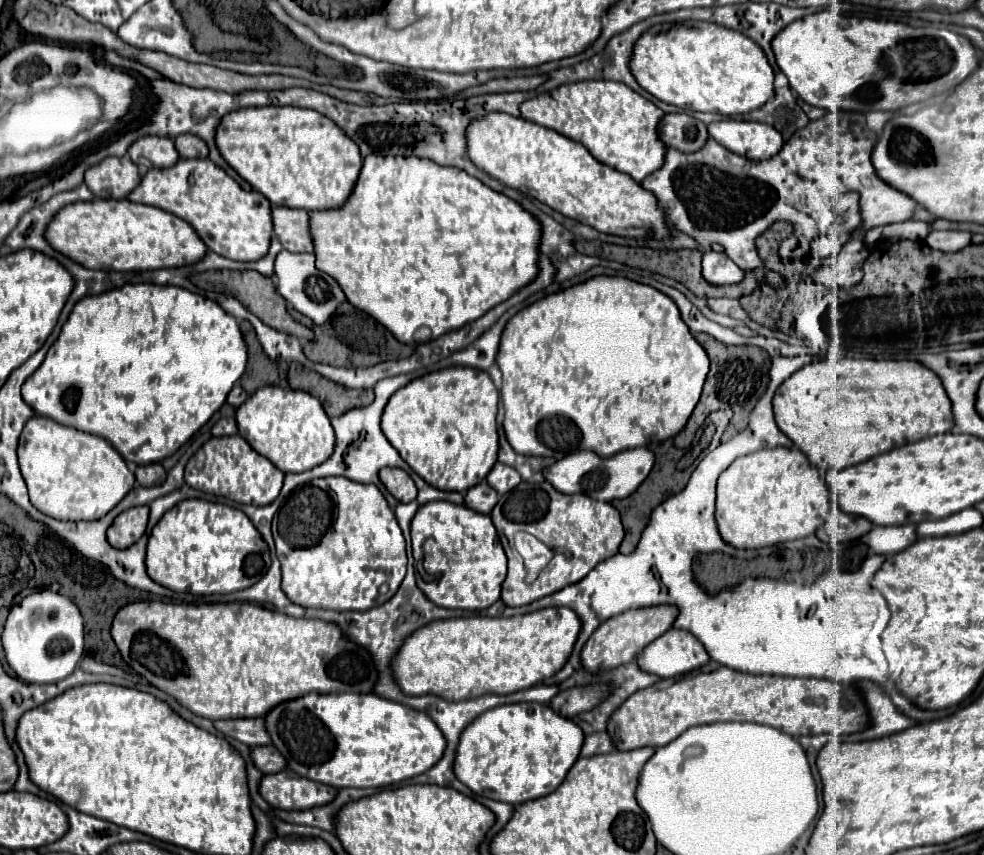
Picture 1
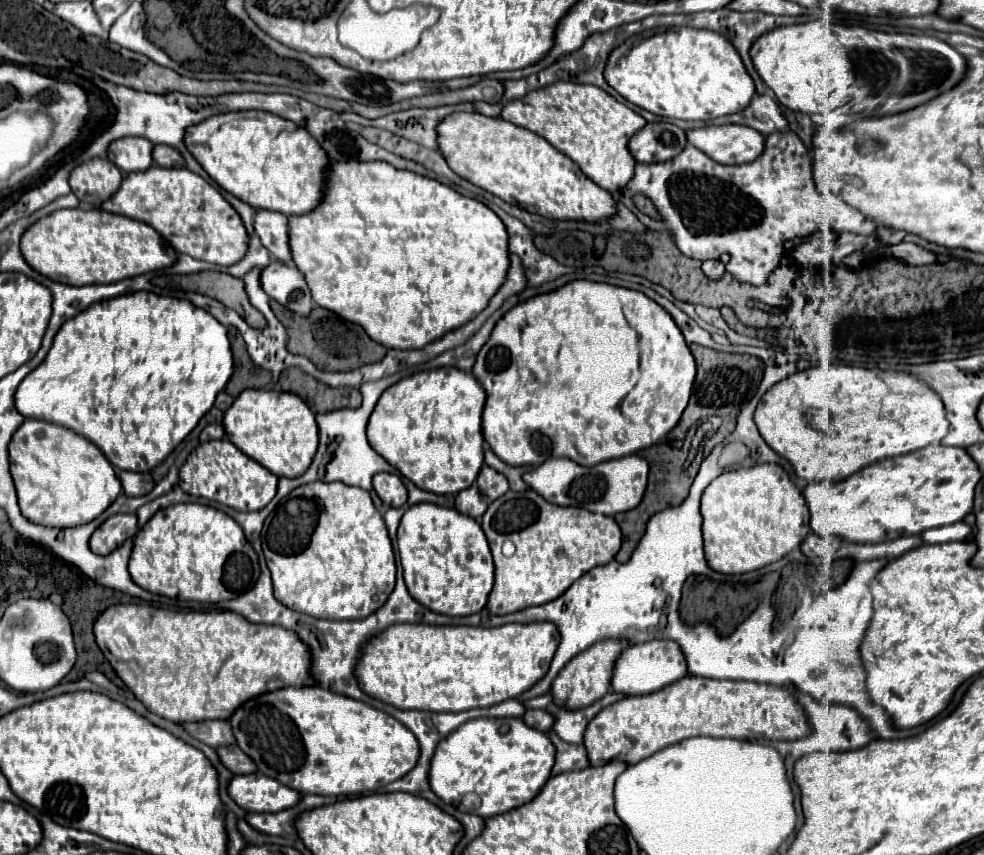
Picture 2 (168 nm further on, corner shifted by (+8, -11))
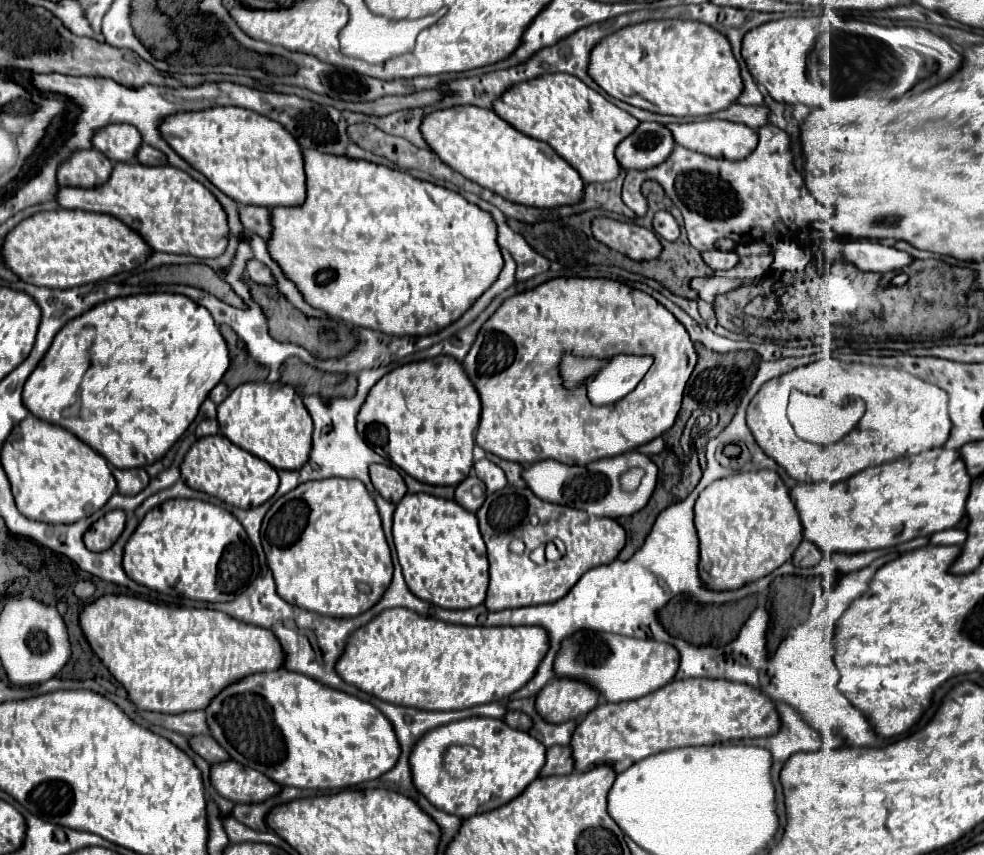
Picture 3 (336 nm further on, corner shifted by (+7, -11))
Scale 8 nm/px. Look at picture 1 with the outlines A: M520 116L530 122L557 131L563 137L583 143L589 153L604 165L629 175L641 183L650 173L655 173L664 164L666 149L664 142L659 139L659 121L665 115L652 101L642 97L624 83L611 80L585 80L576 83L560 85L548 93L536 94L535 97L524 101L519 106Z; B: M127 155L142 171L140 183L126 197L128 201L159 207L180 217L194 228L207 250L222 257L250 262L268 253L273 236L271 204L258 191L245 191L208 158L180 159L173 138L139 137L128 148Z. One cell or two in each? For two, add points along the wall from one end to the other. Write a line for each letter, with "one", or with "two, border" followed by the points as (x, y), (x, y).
A: one
B: two, border (179, 159), (170, 166), (149, 168), (142, 172)

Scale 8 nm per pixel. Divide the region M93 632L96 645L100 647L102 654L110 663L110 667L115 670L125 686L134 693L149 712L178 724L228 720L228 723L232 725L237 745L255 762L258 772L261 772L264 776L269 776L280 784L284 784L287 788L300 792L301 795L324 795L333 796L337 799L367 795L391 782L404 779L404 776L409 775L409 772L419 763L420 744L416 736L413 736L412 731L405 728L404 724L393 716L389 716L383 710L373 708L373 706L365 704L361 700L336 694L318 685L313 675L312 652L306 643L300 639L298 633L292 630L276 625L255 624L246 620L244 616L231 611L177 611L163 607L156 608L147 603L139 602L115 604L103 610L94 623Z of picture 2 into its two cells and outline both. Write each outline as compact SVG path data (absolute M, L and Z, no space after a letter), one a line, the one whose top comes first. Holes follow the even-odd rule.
M143 602L115 604L102 611L93 632L110 667L144 707L178 724L229 720L248 700L264 693L318 685L313 675L312 652L298 633L276 625L255 624L231 611L177 611Z
M317 686L288 687L283 690L272 691L257 696L253 700L248 700L241 708L238 708L234 715L230 716L228 723L232 725L233 734L236 737L237 745L245 754L255 762L258 772L269 776L271 779L284 784L287 788L292 788L300 792L301 795L324 795L333 796L337 799L351 798L353 796L367 795L374 793L375 790L390 784L396 780L404 779L409 772L414 769L420 759L420 744L416 736L410 729L405 728L404 724L389 716L383 710L373 708L361 700L354 700L349 696L336 694L327 688Z

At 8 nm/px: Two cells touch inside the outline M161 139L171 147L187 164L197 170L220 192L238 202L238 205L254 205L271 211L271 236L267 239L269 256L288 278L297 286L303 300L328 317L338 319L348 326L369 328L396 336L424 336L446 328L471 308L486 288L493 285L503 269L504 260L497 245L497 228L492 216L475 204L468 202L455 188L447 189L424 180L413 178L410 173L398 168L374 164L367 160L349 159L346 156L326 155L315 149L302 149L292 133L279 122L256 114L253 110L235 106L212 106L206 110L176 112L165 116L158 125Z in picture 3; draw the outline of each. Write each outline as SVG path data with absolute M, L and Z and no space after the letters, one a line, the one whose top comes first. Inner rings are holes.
M235 106L176 112L158 125L161 139L238 205L299 206L306 198L302 147L279 122Z
M302 149L306 177L306 198L299 206L273 207L271 211L271 236L267 239L269 256L297 286L303 300L328 317L338 319L348 326L369 328L396 336L424 336L446 328L471 308L486 288L493 285L503 269L504 260L497 245L497 228L492 216L475 204L468 202L455 188L447 189L424 180L413 178L398 168L374 164L367 160L349 159L346 156L326 155L315 149Z

